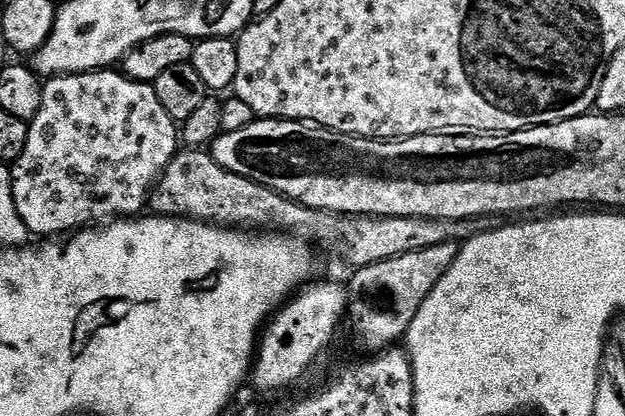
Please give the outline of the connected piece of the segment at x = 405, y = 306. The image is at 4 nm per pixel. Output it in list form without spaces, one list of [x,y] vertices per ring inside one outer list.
[[[446,241],[423,251],[409,251],[409,255],[397,255],[393,259],[385,259],[352,272],[347,317],[356,339],[367,351],[392,348],[406,338],[413,319],[417,319],[421,303],[452,266],[460,248],[458,242]]]

